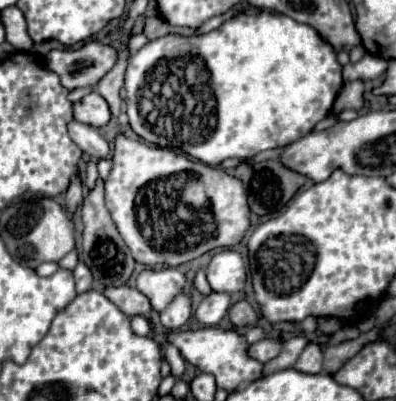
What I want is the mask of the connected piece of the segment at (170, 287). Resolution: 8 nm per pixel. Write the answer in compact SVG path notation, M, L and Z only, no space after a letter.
M177 269L143 271L137 277L137 289L149 299L153 311L163 311L183 289L187 277Z

